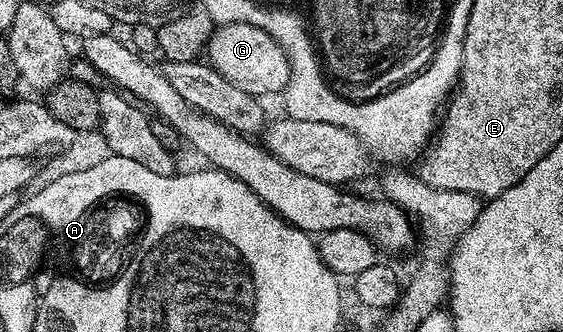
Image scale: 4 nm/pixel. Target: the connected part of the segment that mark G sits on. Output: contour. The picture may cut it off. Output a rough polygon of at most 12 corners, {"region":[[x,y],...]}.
{"region":[[258,24],[213,31],[207,59],[257,98],[283,93],[293,65]]}

